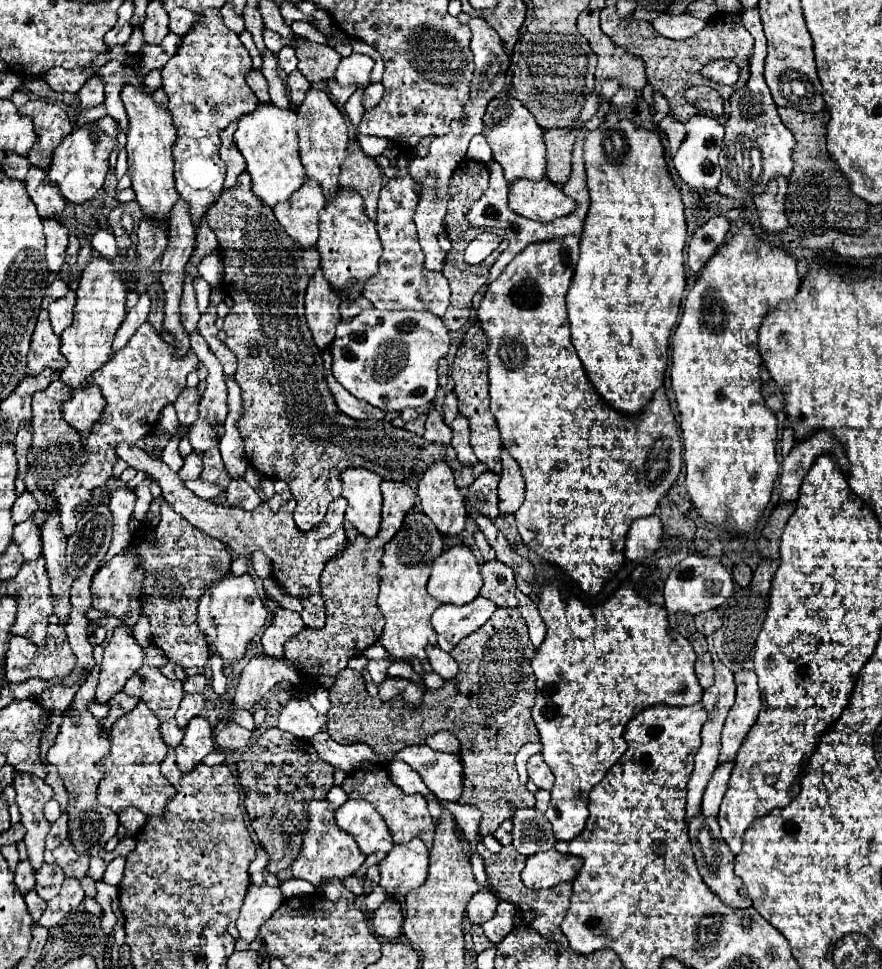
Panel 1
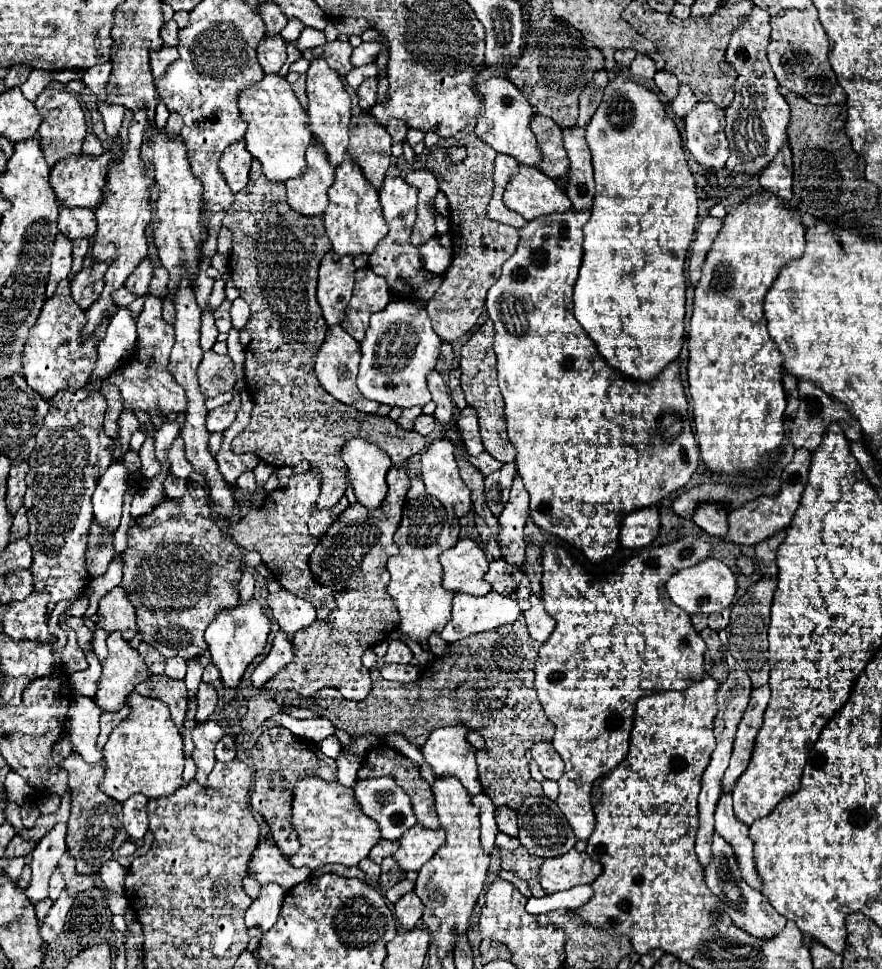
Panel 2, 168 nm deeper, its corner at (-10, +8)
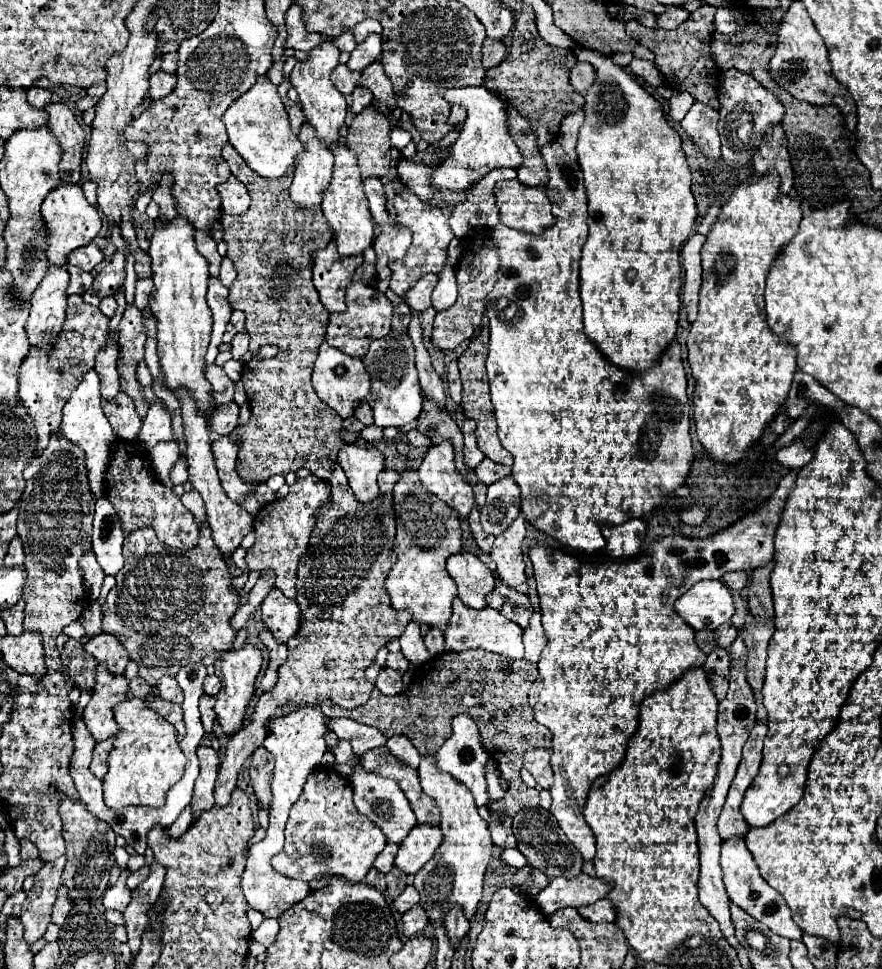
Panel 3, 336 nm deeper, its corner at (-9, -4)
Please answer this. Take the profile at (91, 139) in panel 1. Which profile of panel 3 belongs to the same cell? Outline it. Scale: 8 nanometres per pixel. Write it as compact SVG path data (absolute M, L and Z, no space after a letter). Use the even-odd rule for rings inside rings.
M61 184L59 188L55 188L49 198L45 198L43 206L41 206L41 218L47 226L47 262L51 266L65 266L69 254L75 248L87 246L101 230L101 216L97 212L95 206L91 206L85 196L81 186L67 186Z

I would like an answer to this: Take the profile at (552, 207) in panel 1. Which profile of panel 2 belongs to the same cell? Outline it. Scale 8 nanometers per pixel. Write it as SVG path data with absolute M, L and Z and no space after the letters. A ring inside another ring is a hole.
M520 166L518 174L506 186L504 204L522 214L526 220L534 220L542 214L566 212L572 202L552 178L534 166Z

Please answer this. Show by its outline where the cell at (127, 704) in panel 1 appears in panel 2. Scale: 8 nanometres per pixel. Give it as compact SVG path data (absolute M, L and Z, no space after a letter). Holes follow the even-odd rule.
M124 704L122 710L118 710L118 712L104 712L104 714L102 714L102 718L100 718L100 728L102 728L102 730L100 730L100 736L98 736L98 750L104 748L110 732L112 732L128 714L130 714L130 706L128 706L128 704Z

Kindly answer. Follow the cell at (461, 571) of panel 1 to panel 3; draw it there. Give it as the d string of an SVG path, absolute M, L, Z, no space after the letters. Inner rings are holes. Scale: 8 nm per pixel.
M453 554L447 558L447 572L457 584L459 598L469 608L485 608L485 596L495 588L495 574L475 554Z

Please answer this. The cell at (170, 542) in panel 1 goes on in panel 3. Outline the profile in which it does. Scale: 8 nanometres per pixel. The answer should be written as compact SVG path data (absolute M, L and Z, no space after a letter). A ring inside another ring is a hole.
M196 490L185 492L181 496L181 502L187 506L187 510L193 512L197 520L203 520L203 528L199 532L199 546L195 546L193 550L169 550L169 546L157 540L151 528L131 532L123 544L125 568L115 576L117 584L107 594L105 606L101 606L103 632L117 634L119 642L125 646L129 654L129 660L137 662L139 676L151 686L155 686L161 680L161 676L175 676L179 668L189 662L201 662L211 652L229 650L237 636L229 620L239 608L239 594L229 588L229 566L211 538L205 504Z

